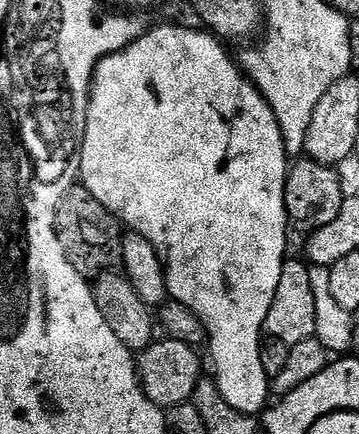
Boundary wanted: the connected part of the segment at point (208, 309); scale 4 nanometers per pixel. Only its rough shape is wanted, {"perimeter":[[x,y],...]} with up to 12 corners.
{"perimeter":[[207,29],[92,77],[79,181],[270,402],[290,155]]}

